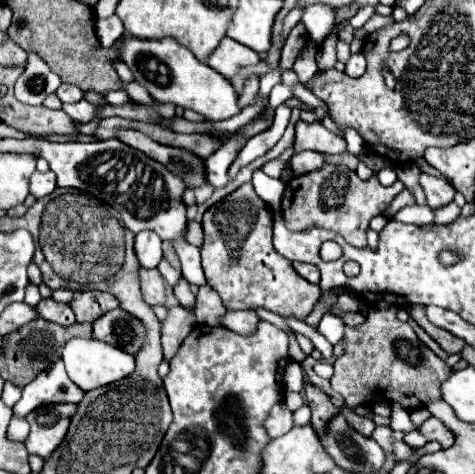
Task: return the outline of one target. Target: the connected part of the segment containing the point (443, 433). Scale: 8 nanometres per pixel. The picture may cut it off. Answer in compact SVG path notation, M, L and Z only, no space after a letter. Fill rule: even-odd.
M428 418L428 420L422 424L420 432L426 436L426 440L436 440L436 442L440 442L442 448L450 448L450 446L454 444L454 434L452 434L452 430L448 430L448 428L446 428L440 420L436 420L436 418Z

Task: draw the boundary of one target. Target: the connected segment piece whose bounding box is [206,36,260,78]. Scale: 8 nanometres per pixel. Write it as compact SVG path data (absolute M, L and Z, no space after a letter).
M228 36L220 40L218 48L206 60L206 64L210 68L214 68L216 72L220 72L226 78L234 76L240 66L250 66L256 62L260 62L260 56L254 50L250 50L248 46L236 42Z

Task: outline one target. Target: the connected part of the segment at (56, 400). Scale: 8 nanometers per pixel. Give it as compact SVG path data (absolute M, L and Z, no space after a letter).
M58 360L56 364L52 364L52 368L40 372L36 380L22 388L22 398L14 406L14 416L26 418L32 410L46 404L78 404L82 396L84 392L76 388L76 384L68 378L64 370L64 362Z

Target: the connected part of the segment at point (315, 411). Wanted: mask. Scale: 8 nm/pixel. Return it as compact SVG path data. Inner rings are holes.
M310 382L304 384L304 392L306 392L306 402L312 408L312 428L322 436L328 420L338 412L338 408L332 404L330 396L322 388Z

